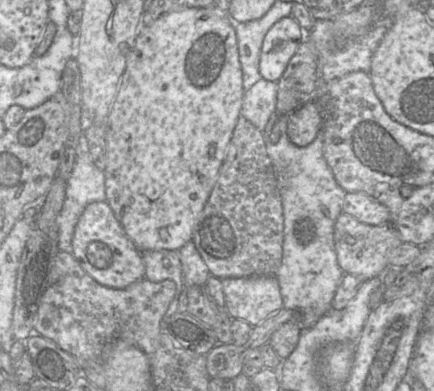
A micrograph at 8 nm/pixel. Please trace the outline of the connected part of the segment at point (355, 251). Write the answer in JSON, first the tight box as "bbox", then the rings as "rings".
{"bbox":[334,213,402,279],"rings":[[[341,213],[334,227],[334,244],[337,261],[344,274],[357,275],[365,279],[378,277],[386,268],[388,252],[402,243],[392,224],[373,226],[362,223],[353,216]]]}

